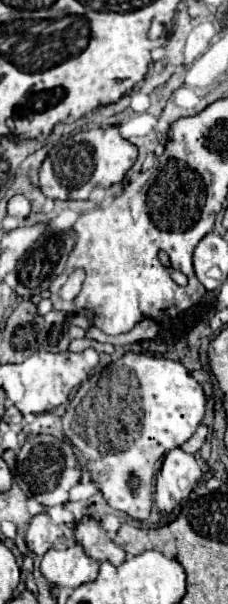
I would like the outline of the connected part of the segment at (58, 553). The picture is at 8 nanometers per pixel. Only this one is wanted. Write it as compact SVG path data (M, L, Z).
M76 543L66 549L50 549L42 557L42 575L60 587L78 587L82 583L94 581L98 577L98 561L90 559L82 545Z

